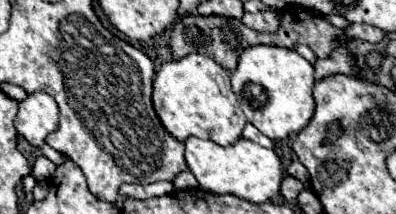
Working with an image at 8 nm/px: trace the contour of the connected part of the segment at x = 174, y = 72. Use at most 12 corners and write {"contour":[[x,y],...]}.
{"contour":[[200,53],[164,63],[152,101],[178,141],[228,147],[248,123],[230,73]]}

